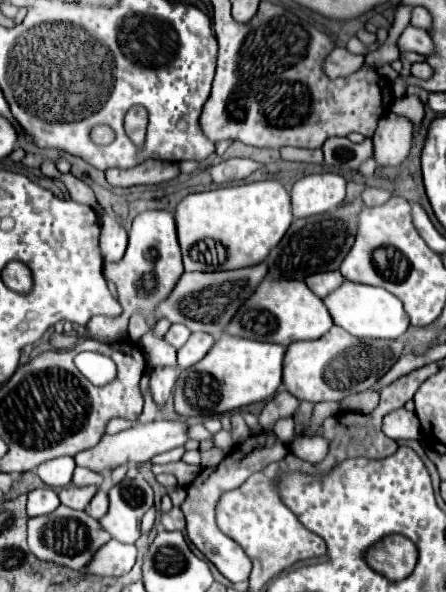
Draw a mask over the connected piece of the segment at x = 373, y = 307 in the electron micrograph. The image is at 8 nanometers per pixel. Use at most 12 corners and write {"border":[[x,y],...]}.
{"border":[[345,280],[323,298],[357,338],[401,338],[403,304],[379,286]]}

